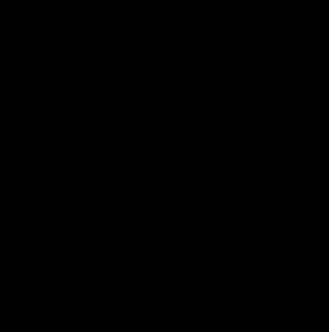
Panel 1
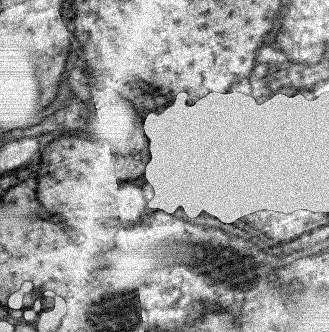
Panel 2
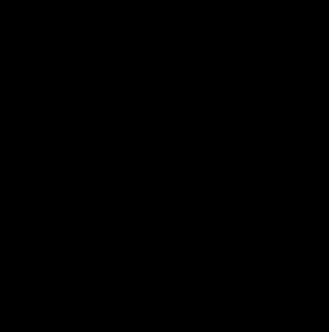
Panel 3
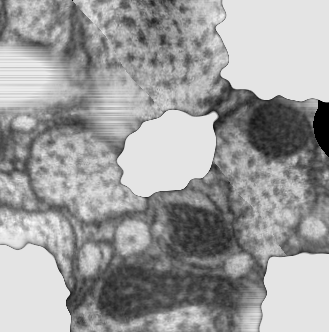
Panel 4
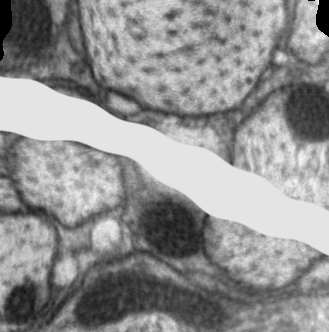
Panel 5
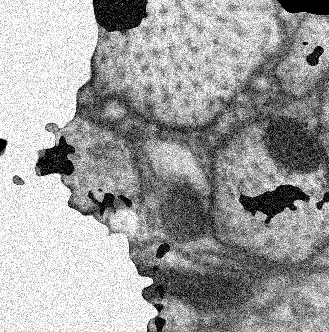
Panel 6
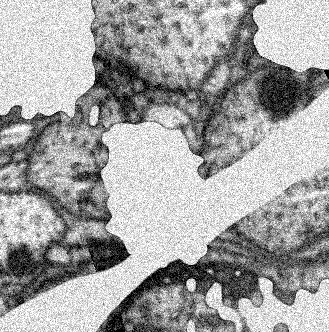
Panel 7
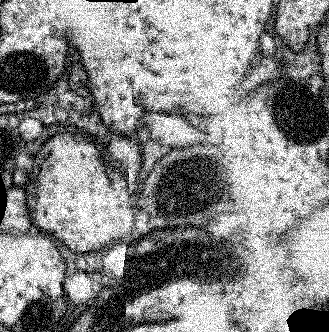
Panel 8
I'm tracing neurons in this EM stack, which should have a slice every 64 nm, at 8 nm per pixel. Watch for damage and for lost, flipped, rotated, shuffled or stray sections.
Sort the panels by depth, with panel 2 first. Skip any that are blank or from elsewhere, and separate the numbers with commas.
2, 7, 6, 5, 8, 4

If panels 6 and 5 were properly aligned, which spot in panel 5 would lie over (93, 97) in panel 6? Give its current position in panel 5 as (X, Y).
(95, 85)

